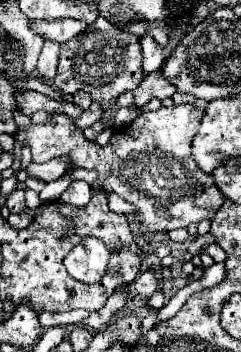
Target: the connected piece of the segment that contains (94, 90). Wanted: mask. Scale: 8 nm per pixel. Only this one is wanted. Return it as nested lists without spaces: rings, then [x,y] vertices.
[[[98,16],[94,22],[94,34],[80,34],[62,44],[58,74],[52,80],[54,88],[64,94],[76,94],[84,90],[92,96],[92,100],[100,106],[110,106],[112,98],[134,90],[144,80],[144,70],[140,70],[142,54],[140,54],[140,36],[128,34],[126,30],[118,30],[106,18]]]

